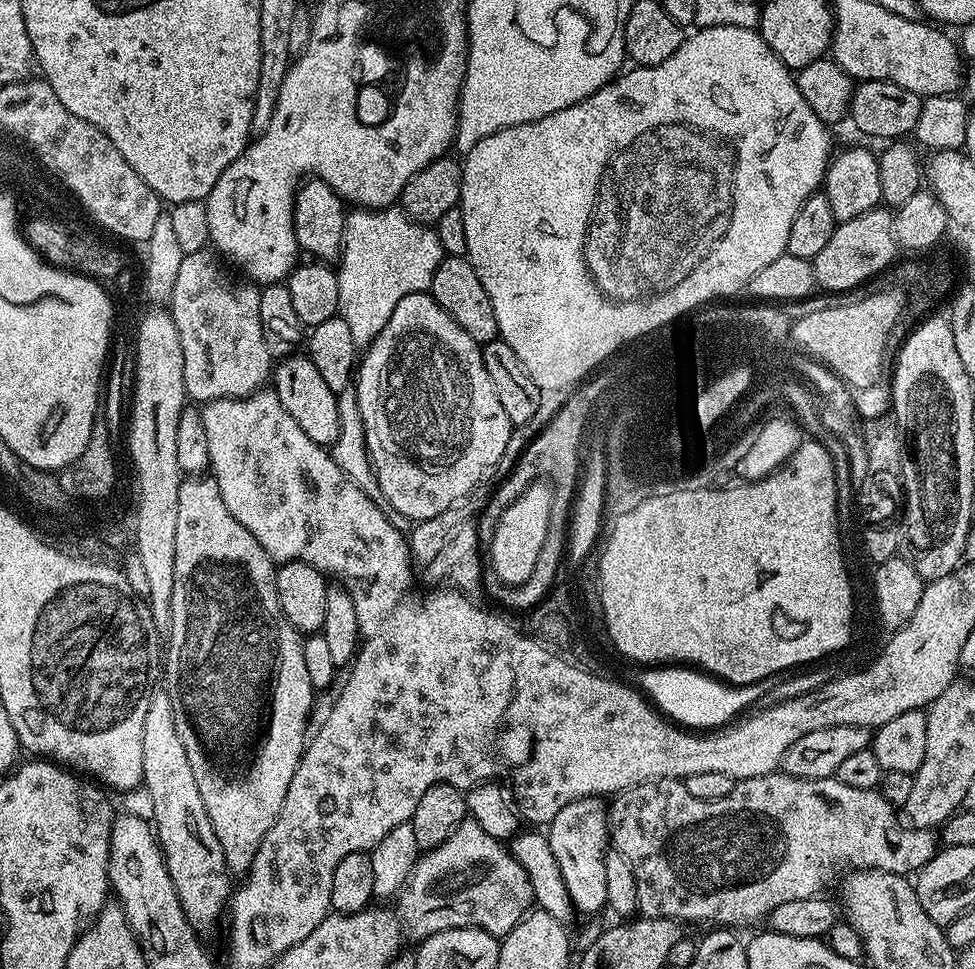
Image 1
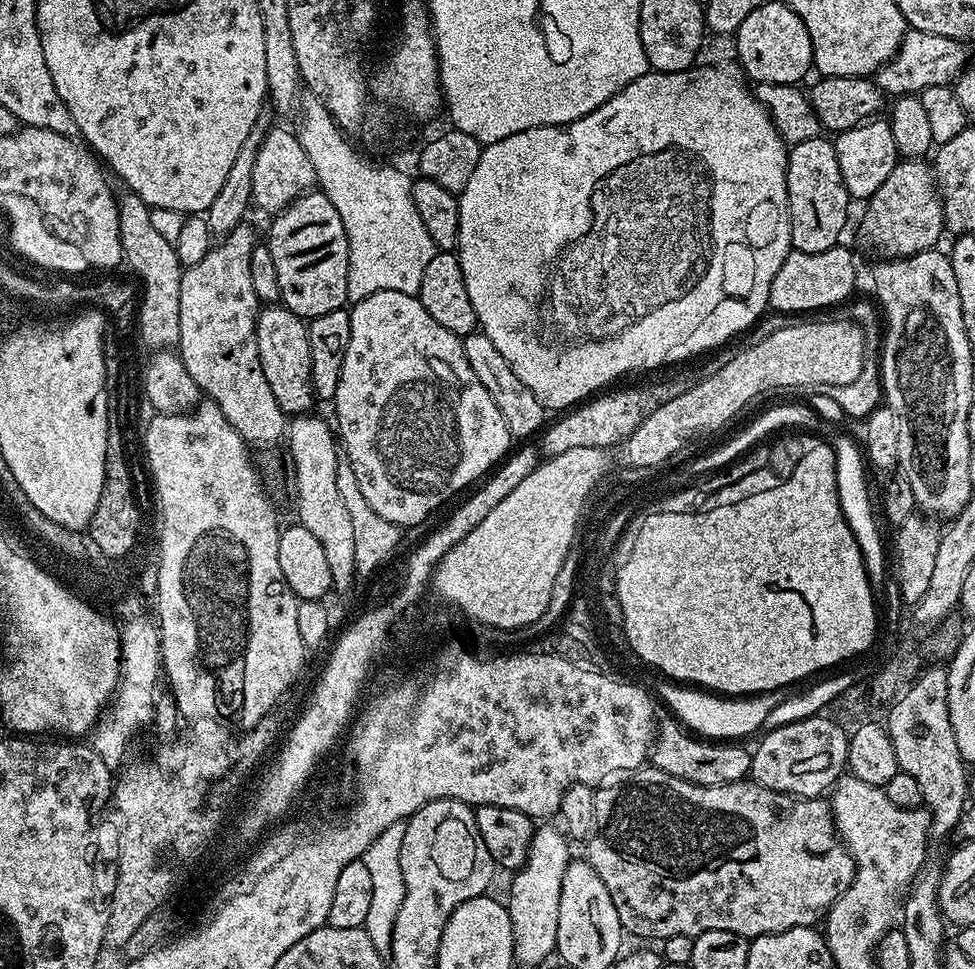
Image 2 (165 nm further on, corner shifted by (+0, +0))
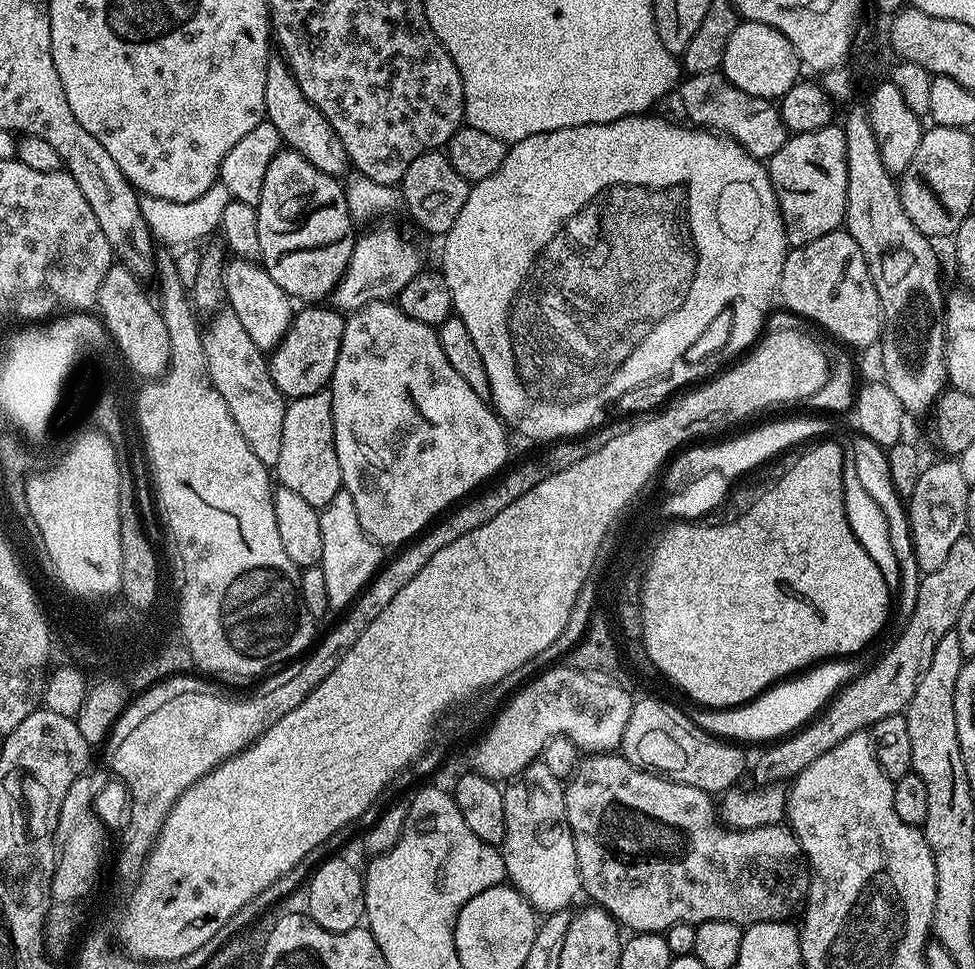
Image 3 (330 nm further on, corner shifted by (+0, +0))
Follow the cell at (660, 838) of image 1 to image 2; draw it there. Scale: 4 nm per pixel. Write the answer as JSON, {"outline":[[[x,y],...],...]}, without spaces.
{"outline":[[[651,766],[641,767],[631,773],[621,784],[609,783],[595,789],[594,834],[586,841],[588,853],[586,859],[594,866],[594,874],[602,878],[606,890],[610,890],[610,898],[614,898],[614,910],[618,910],[620,927],[625,933],[636,936],[652,935],[656,942],[666,938],[674,938],[674,934],[683,936],[701,936],[706,930],[730,930],[739,936],[755,938],[769,936],[775,932],[785,932],[791,928],[810,928],[819,925],[825,919],[826,910],[848,889],[853,874],[856,873],[856,863],[852,860],[848,848],[836,832],[836,824],[832,821],[832,809],[829,801],[824,798],[796,798],[784,808],[781,793],[773,788],[767,788],[756,783],[751,778],[738,782],[719,784],[718,786],[702,786],[691,784],[682,778],[674,778],[662,770]]]}

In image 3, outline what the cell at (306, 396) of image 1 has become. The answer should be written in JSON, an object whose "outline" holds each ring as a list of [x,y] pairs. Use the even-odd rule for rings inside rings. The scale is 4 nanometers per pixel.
{"outline":[[[232,258],[224,265],[224,299],[227,307],[238,314],[238,322],[262,353],[271,353],[292,324],[294,301],[270,278],[268,271],[251,260]],[[293,307],[293,308],[292,308]]]}

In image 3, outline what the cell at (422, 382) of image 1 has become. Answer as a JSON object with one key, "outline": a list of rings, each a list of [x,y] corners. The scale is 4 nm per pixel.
{"outline":[[[375,300],[373,304],[362,306],[345,319],[342,346],[338,350],[338,362],[334,366],[330,391],[334,446],[338,454],[340,483],[343,491],[348,492],[350,498],[354,498],[354,510],[358,510],[358,522],[362,522],[362,530],[366,530],[368,537],[381,546],[400,543],[403,545],[419,537],[437,517],[447,513],[453,505],[463,501],[469,494],[475,493],[481,487],[479,484],[483,480],[491,481],[509,463],[507,462],[509,433],[506,431],[504,421],[496,415],[489,401],[483,396],[474,394],[474,390],[470,390],[470,386],[466,383],[466,378],[462,378],[462,374],[458,374],[458,370],[450,366],[450,361],[446,359],[446,354],[443,353],[442,346],[438,342],[436,328],[431,324],[417,322],[414,318],[410,318],[410,314],[402,314],[399,303]]]}

